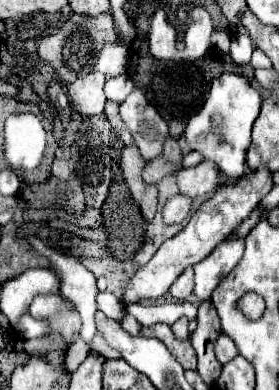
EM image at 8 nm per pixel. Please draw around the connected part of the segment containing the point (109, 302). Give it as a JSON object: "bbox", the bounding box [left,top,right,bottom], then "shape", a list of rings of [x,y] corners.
{"bbox":[97,291,126,320],"shape":[[[108,291],[99,293],[97,297],[98,310],[102,311],[107,317],[122,320],[126,311],[119,302],[119,297]]]}

